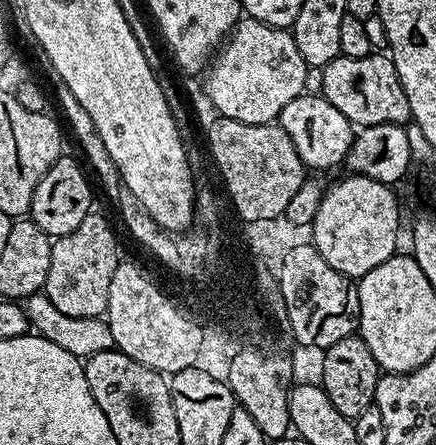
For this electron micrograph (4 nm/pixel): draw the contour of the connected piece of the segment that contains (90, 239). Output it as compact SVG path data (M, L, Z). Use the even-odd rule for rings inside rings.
M93 210L88 213L86 218L82 218L82 223L70 234L62 234L55 237L50 250L50 274L46 274L43 295L54 302L62 314L70 318L94 318L95 316L103 317L108 311L108 299L110 298L110 281L114 279L114 270L122 263L120 256L120 244L116 241L116 232L112 229L112 224L104 216L99 216L99 211Z

